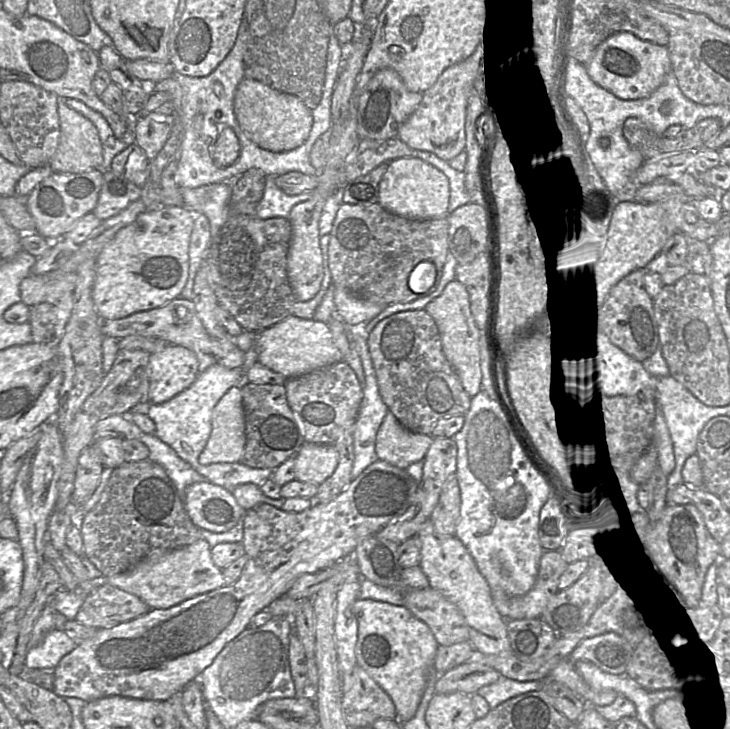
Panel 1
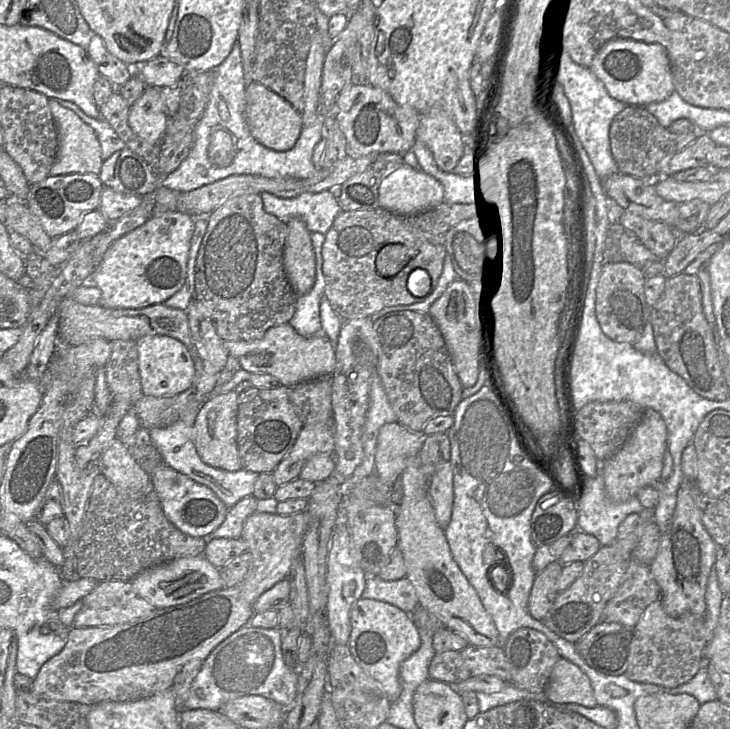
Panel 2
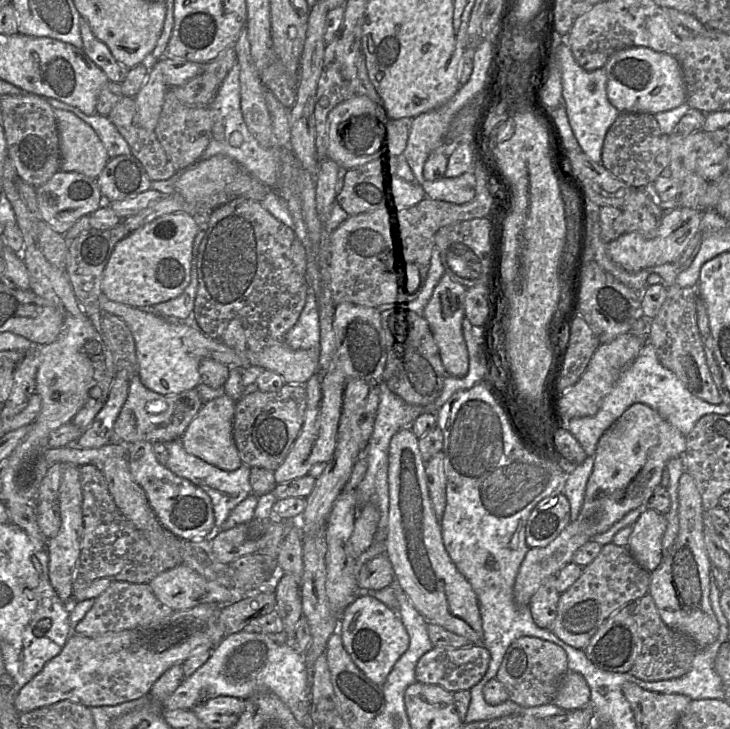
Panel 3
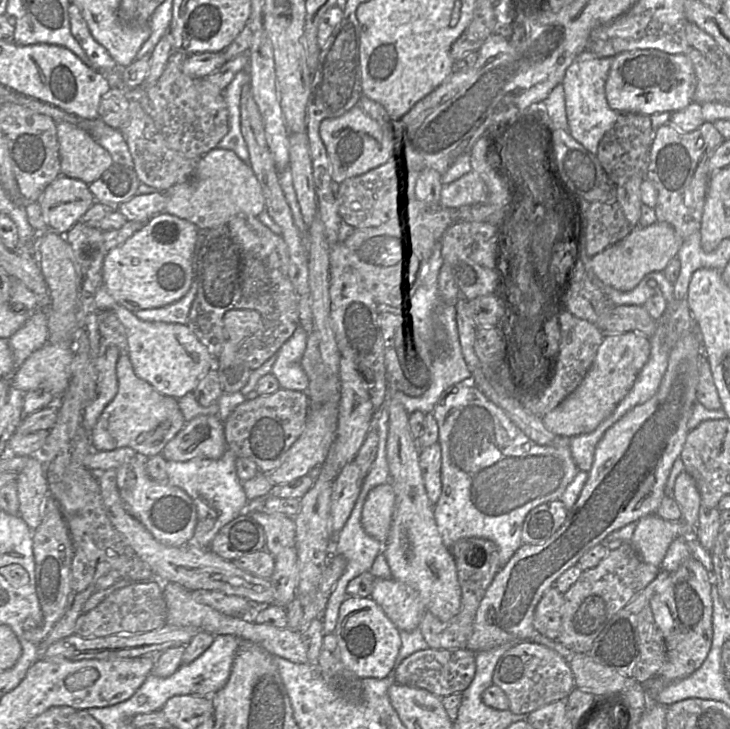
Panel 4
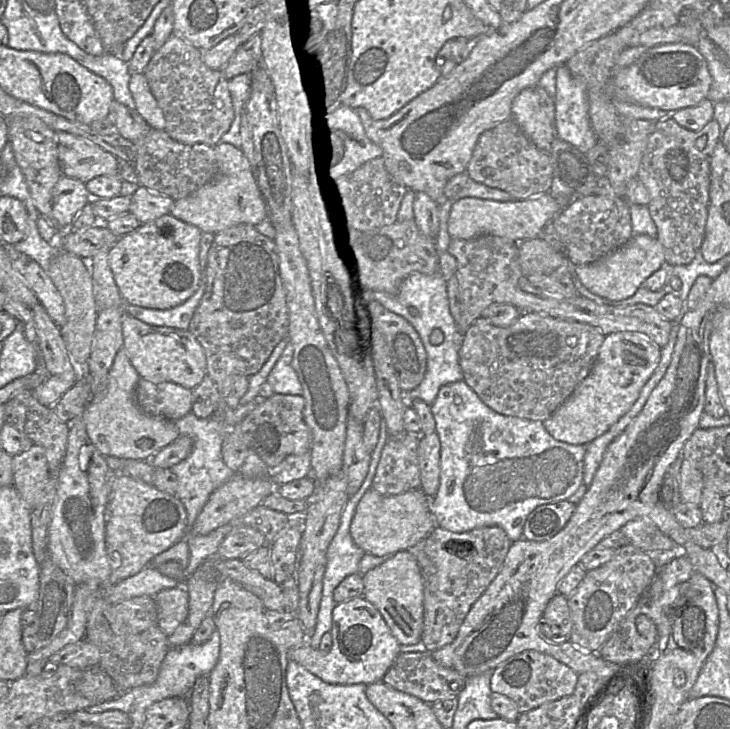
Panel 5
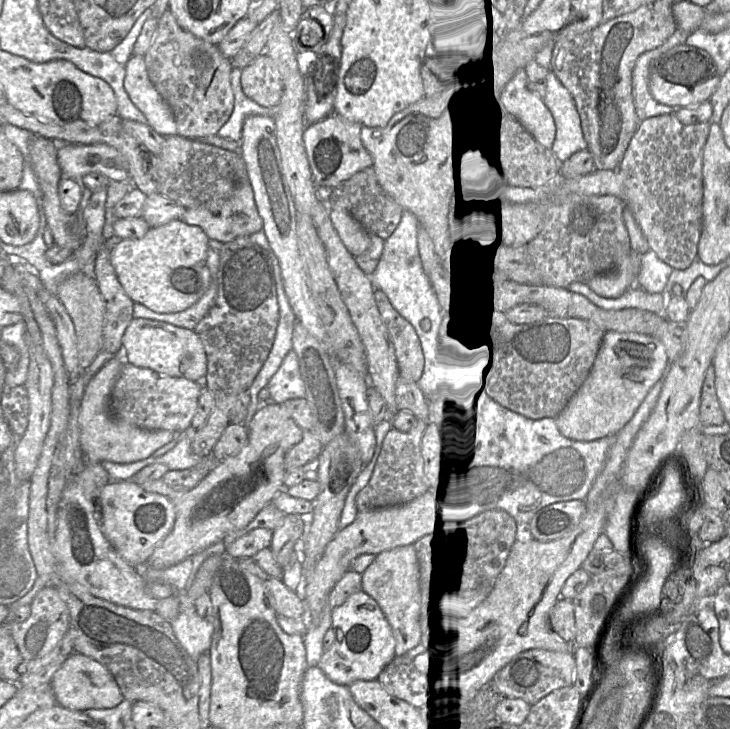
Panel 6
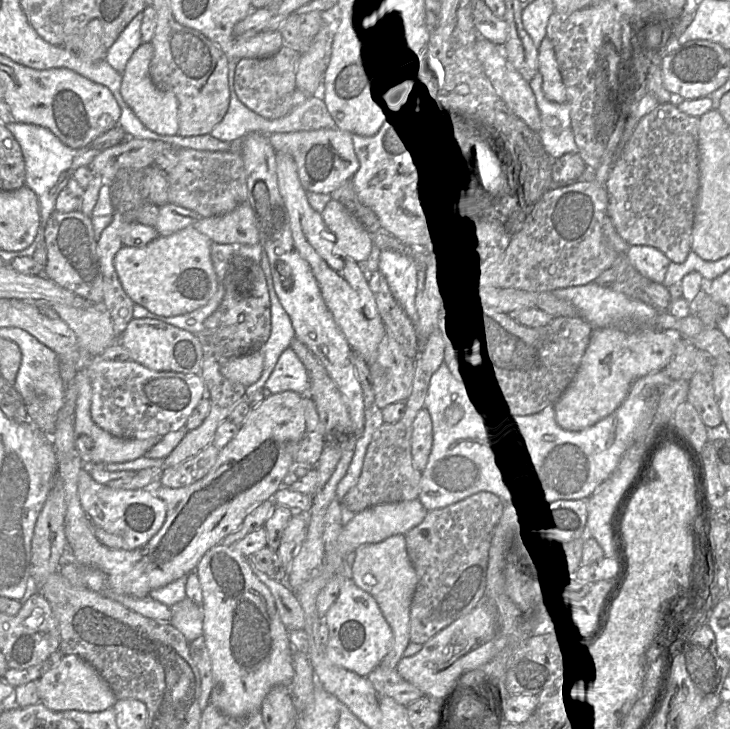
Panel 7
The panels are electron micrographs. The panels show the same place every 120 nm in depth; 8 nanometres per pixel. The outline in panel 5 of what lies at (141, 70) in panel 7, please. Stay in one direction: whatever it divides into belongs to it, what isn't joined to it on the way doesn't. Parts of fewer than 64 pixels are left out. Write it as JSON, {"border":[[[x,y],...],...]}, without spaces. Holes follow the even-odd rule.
{"border":[[[144,73],[131,74],[129,90],[135,103],[135,110],[154,130],[164,130],[166,121],[163,111],[153,96]]]}

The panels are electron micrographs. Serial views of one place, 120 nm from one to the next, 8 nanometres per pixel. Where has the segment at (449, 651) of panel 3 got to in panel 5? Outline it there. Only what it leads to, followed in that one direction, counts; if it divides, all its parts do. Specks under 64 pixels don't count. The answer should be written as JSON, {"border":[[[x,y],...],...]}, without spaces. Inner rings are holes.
{"border":[[[427,650],[427,652],[399,653],[382,681],[399,691],[433,704],[439,700],[458,697],[466,685],[467,678],[456,670],[438,663]]]}

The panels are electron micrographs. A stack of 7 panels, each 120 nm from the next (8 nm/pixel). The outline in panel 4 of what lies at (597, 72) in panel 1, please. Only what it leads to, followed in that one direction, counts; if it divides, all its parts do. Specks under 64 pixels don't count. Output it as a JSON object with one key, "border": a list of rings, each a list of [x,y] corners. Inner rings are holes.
{"border":[[[636,49],[624,51],[612,58],[605,84],[606,98],[612,109],[620,113],[650,116],[657,112],[684,109],[693,101],[697,77],[688,55],[658,49]]]}

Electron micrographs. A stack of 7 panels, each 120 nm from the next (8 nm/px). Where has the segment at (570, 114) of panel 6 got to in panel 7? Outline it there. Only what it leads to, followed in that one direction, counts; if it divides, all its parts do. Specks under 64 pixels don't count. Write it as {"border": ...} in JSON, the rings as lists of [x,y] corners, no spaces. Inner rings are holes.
{"border":[[[537,73],[529,82],[541,113],[541,129],[538,132],[548,155],[556,160],[566,153],[578,152],[571,128],[570,107],[567,102],[557,103],[546,98],[542,89],[543,78]]]}

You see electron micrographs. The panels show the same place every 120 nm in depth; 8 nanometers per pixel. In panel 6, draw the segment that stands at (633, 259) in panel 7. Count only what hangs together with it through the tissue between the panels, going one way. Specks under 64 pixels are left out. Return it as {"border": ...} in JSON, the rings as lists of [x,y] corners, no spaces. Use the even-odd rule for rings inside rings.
{"border":[[[649,250],[641,254],[641,268],[634,286],[639,286],[649,293],[662,293],[673,268]]]}

